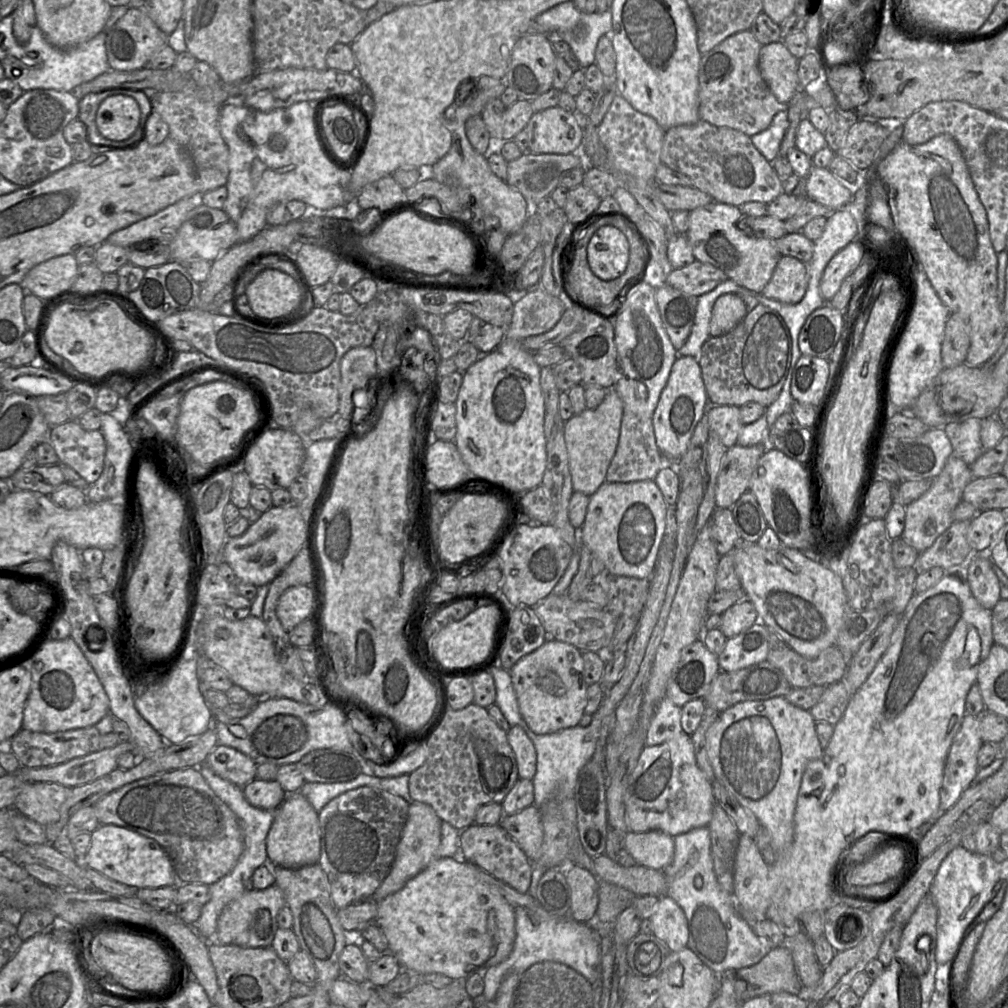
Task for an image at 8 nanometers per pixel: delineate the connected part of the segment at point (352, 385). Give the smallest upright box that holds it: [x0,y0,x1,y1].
[338,346,377,420]

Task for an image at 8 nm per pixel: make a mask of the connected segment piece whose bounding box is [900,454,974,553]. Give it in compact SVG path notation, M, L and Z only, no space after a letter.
M952 454L939 475L933 478L930 488L906 506L905 525L900 538L919 553L929 548L954 521L952 512L962 500L966 485L973 478L970 467L957 455Z

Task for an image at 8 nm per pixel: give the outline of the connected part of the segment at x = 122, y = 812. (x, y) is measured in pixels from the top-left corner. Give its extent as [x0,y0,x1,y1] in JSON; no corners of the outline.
[92,767,243,885]

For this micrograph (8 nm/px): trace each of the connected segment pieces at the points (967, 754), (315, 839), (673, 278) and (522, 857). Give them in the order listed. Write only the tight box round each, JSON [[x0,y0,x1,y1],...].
[[940,714,982,812],[266,791,321,869],[665,259,728,297],[458,823,533,893]]

